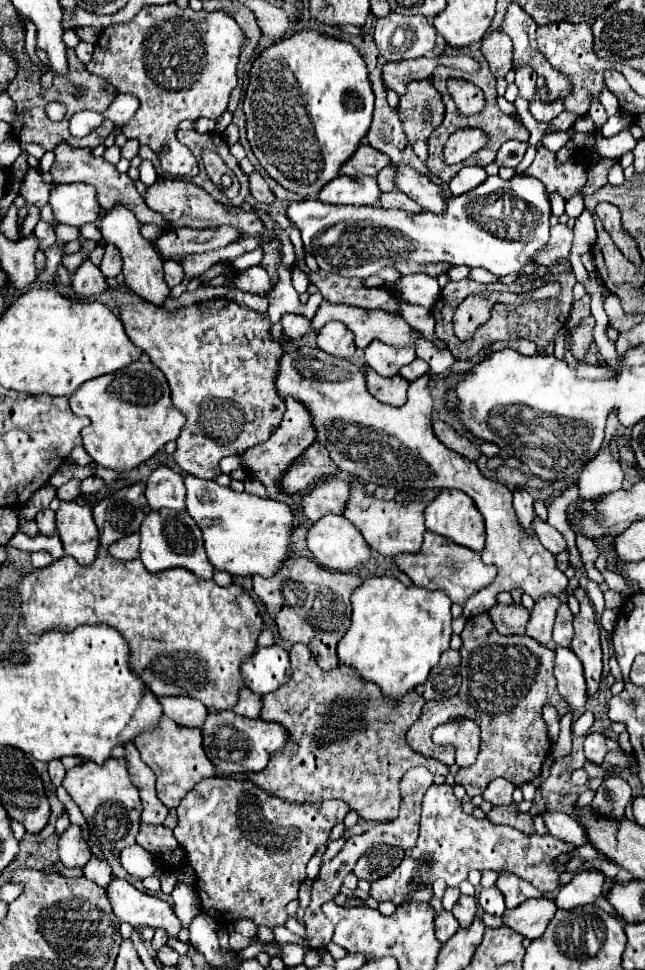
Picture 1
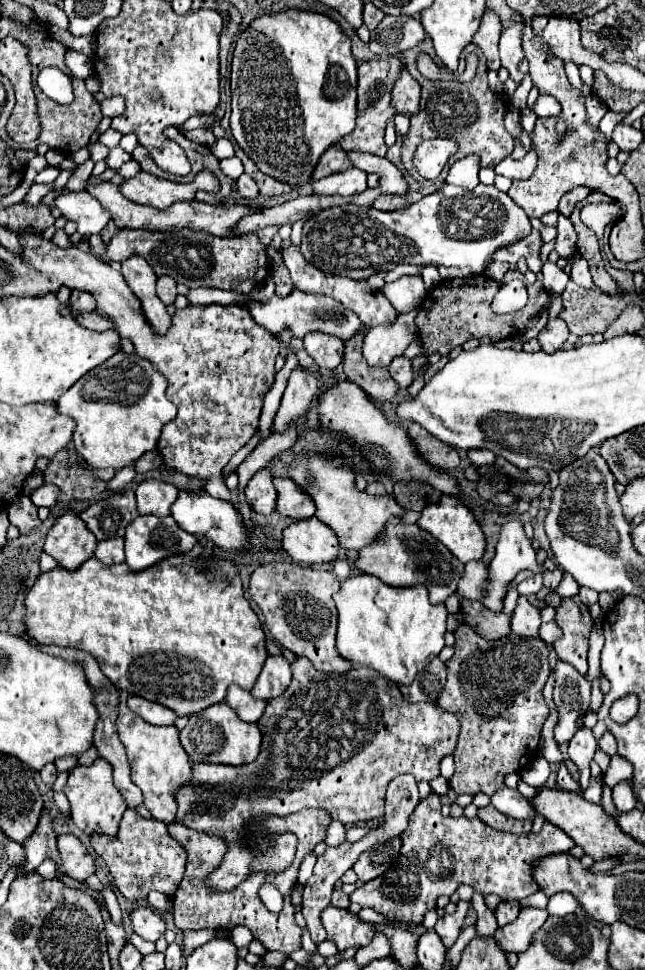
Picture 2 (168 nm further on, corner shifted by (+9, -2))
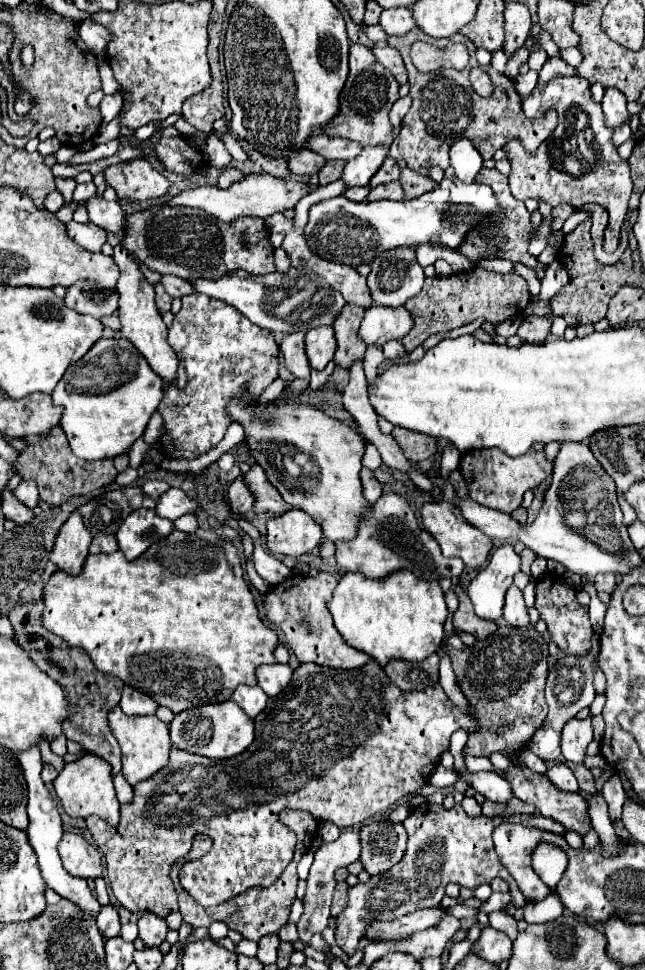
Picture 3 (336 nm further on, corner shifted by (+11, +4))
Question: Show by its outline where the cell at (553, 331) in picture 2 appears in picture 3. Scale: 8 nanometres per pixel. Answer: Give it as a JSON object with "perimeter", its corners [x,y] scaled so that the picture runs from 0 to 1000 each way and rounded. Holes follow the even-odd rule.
{"perimeter":[[[819,326],[812,328],[812,332],[806,334],[803,342],[809,353],[843,353],[853,344],[853,332],[847,328],[834,328],[834,326]]]}

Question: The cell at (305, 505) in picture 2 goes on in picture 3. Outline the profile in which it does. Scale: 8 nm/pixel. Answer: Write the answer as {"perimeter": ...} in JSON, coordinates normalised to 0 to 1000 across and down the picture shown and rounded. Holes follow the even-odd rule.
{"perimeter":[[[394,478],[384,489],[378,489],[378,497],[391,503],[394,528],[440,530],[450,526],[450,522],[434,513],[431,505],[412,495],[412,489],[400,478]]]}

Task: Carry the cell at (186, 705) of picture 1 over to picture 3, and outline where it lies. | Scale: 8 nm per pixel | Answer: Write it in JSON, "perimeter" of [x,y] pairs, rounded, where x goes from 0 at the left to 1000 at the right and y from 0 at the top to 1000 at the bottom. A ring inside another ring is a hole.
{"perimeter":[[[192,707],[186,730],[198,738],[217,738],[217,736],[239,736],[242,730],[245,730],[245,726],[233,718],[208,711],[205,707]]]}

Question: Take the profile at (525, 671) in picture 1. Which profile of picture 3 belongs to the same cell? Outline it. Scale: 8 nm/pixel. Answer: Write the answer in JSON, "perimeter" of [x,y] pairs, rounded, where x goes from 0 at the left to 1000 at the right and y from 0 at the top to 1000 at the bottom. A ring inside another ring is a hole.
{"perimeter":[[[775,639],[772,649],[753,660],[719,670],[698,670],[710,705],[744,744],[744,753],[726,761],[719,777],[760,779],[763,775],[809,773],[843,746],[850,726],[843,722],[850,664],[828,647],[794,647]]]}

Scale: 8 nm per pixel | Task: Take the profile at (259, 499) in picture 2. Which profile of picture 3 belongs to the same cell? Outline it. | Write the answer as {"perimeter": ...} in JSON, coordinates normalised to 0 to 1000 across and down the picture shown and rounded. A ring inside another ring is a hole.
{"perimeter":[[[375,491],[366,493],[357,503],[353,503],[353,520],[357,520],[357,528],[363,532],[372,532],[372,530],[381,530],[391,526],[391,520],[394,520],[394,513],[388,509],[388,505],[381,503]]]}

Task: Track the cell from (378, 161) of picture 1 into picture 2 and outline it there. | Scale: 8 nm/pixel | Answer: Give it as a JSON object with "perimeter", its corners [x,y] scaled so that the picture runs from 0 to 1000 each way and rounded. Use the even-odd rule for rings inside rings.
{"perimeter":[[[515,151],[512,155],[505,155],[484,179],[484,186],[496,186],[502,181],[512,179],[524,179],[533,175],[543,175],[543,163],[536,163],[536,155],[530,155],[527,151]]]}

